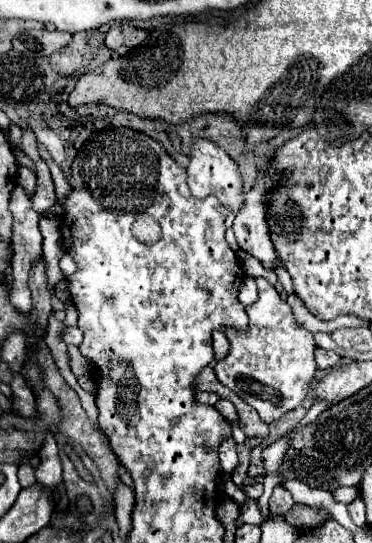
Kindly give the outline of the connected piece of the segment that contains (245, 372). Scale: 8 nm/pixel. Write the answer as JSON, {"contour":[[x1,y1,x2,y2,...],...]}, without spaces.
{"contour":[[257,278,259,298,247,308,249,330,237,332,225,330,231,342,229,356,215,366,217,380,231,388,239,398,253,406,263,422,279,420,285,412,295,410,307,396,317,370,313,352,313,334,295,322,295,316,287,302,281,300,279,292,267,278]]}

